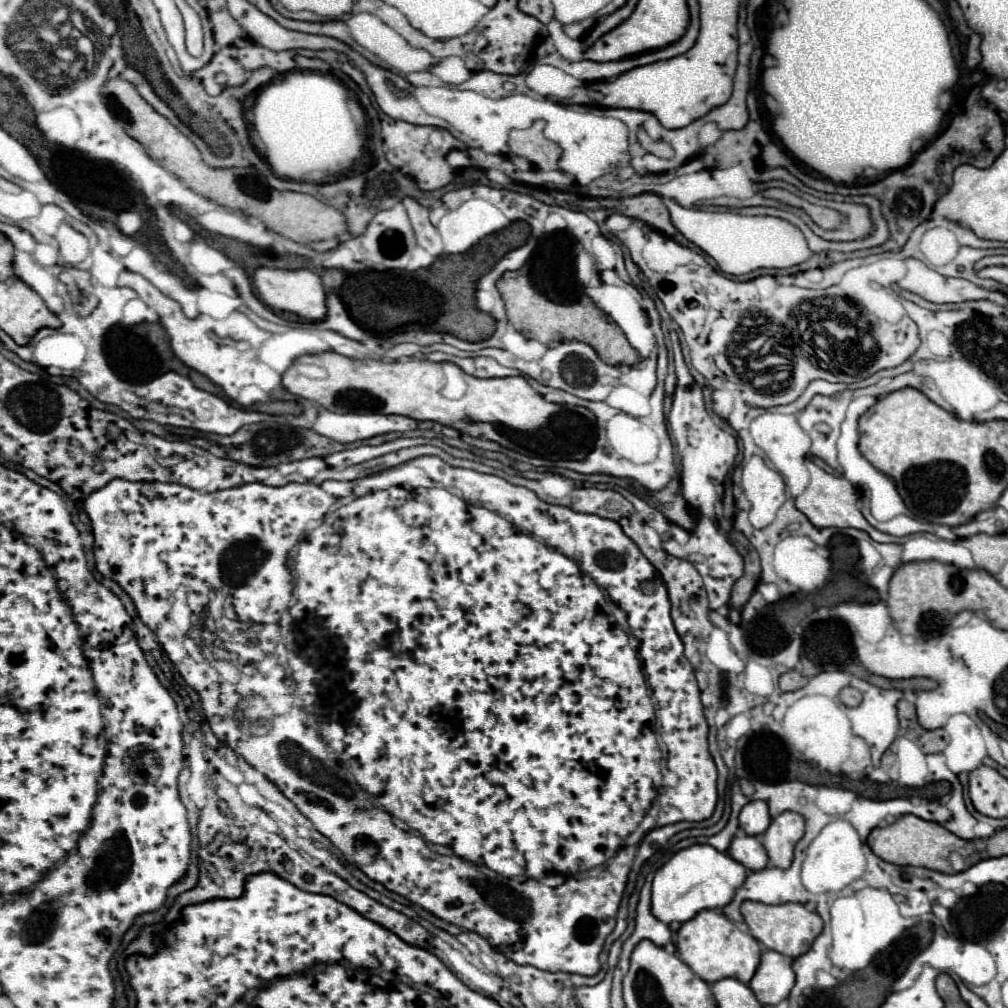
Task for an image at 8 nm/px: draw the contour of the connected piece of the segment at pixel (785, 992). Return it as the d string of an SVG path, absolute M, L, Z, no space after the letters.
M764 951L756 975L750 981L750 989L754 991L756 999L762 1005L776 1005L790 995L792 987L792 957L776 951Z

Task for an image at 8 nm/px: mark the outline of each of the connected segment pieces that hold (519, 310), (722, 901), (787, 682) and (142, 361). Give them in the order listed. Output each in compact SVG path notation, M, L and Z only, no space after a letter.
M524 271L504 273L502 279L498 281L498 289L504 297L510 325L516 331L520 331L524 337L536 339L540 343L552 343L552 341L562 341L562 339L590 343L590 347L598 351L598 357L610 365L636 365L640 361L638 351L630 347L622 329L604 311L600 311L590 297L584 297L582 301L572 303L572 305L554 303L542 297L530 285L530 277Z
M692 845L678 851L656 871L652 881L652 915L668 925L672 921L690 921L702 909L726 907L744 879L746 869L730 855L716 851L712 845Z
M792 669L780 677L780 689L782 691L796 691L796 689L804 687L806 683L808 683L808 679L796 669Z
M140 323L140 325L112 325L108 333L104 333L102 341L104 357L110 365L110 369L124 381L134 383L146 383L150 379L156 379L158 375L164 375L166 371L180 371L180 361L172 355L170 339L160 323Z

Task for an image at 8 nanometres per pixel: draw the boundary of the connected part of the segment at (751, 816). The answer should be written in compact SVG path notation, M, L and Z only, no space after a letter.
M750 801L742 811L740 811L740 829L746 835L762 835L768 825L770 825L770 813L768 805L764 801Z

